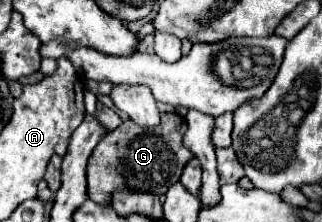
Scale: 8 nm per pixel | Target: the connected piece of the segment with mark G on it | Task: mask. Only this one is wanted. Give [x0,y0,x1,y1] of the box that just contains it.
[87,113,193,203]

